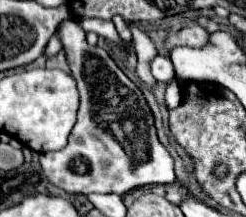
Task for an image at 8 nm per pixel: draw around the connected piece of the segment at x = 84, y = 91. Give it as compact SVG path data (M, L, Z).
M68 19L60 27L62 45L66 51L66 59L72 71L72 77L78 83L80 91L80 111L78 121L70 133L68 145L62 151L54 153L40 153L40 165L44 175L60 189L68 193L118 193L124 195L130 189L142 187L142 185L156 185L156 183L174 183L174 161L170 153L160 145L156 137L154 117L150 113L150 107L142 95L142 91L118 69L118 65L110 59L110 55L102 47L90 47L86 43L84 29L74 21Z

